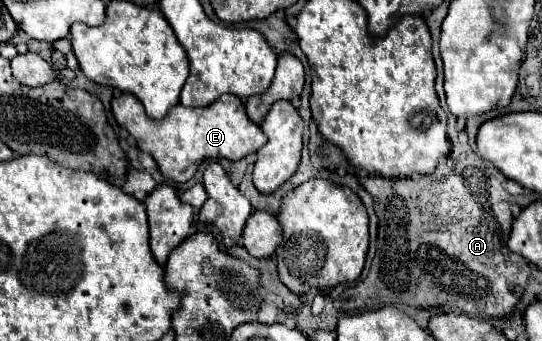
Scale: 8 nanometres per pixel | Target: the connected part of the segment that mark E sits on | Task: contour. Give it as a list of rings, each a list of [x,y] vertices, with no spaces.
[[[122,92],[122,94],[116,94],[112,98],[112,112],[116,116],[116,122],[126,128],[134,138],[136,138],[136,144],[142,152],[148,152],[162,176],[166,176],[166,179],[172,180],[177,183],[184,183],[190,180],[197,171],[198,165],[206,160],[206,158],[228,158],[228,160],[240,160],[252,152],[256,152],[258,148],[262,148],[266,144],[266,136],[262,132],[262,128],[258,124],[254,124],[248,116],[246,116],[246,108],[244,108],[244,102],[234,96],[234,94],[222,94],[216,102],[212,102],[210,106],[206,108],[188,108],[188,106],[182,106],[182,104],[176,104],[172,106],[172,110],[162,118],[162,120],[152,120],[146,116],[144,112],[144,106],[140,104],[140,100],[134,96],[134,94],[128,94],[128,92]]]

